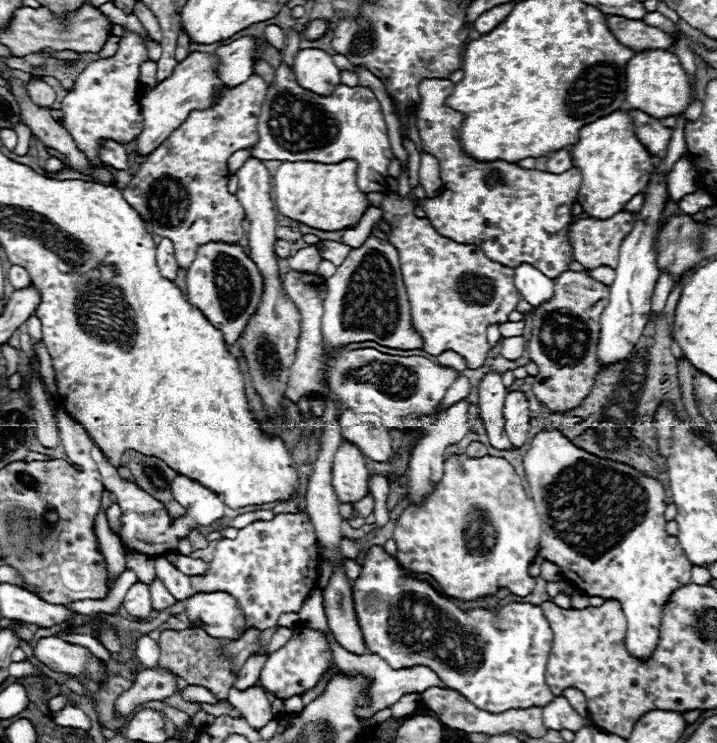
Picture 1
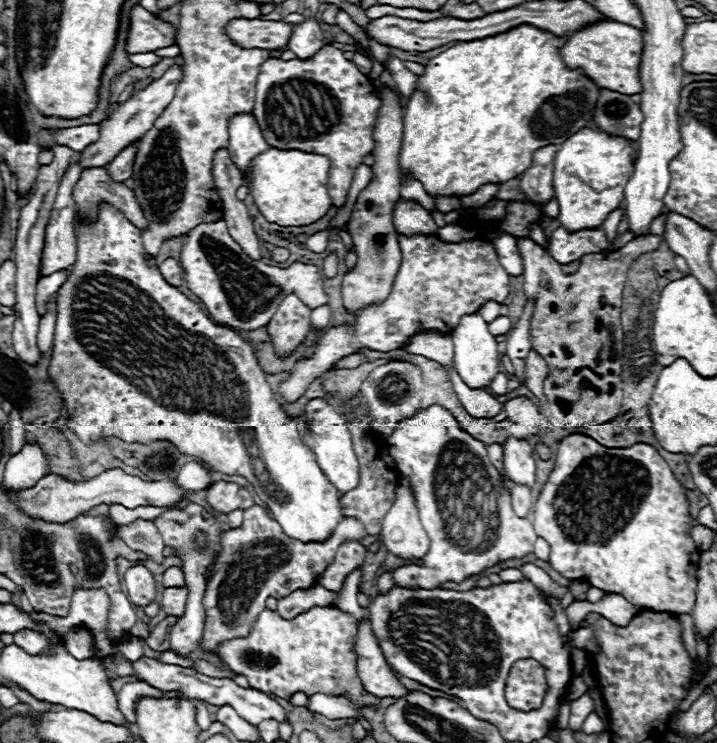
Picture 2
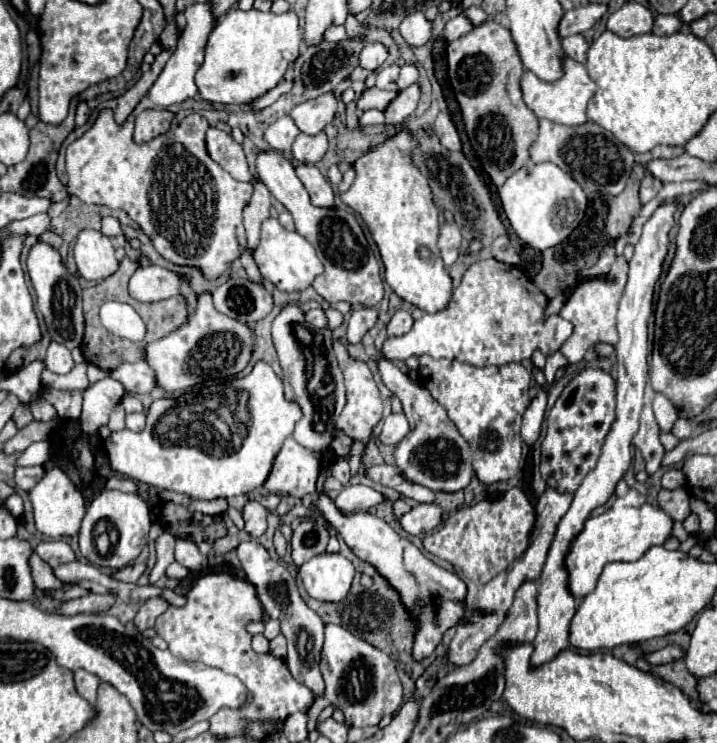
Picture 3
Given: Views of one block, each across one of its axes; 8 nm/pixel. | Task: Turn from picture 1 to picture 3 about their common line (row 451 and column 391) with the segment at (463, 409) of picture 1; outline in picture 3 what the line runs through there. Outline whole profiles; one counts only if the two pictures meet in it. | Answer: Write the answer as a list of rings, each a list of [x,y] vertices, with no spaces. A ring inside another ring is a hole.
[[[390,414],[384,424],[382,424],[382,432],[380,432],[380,442],[382,444],[398,444],[404,436],[408,434],[408,420],[404,414]]]

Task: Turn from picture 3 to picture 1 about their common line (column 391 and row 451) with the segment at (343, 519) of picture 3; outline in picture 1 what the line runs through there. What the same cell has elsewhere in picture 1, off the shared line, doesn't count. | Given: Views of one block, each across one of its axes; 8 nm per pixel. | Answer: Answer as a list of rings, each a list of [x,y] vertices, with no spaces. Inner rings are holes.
[[[558,430],[538,432],[530,440],[530,448],[522,458],[522,464],[530,484],[530,498],[534,500],[542,518],[540,556],[560,566],[564,580],[568,580],[580,592],[620,602],[628,622],[624,646],[630,656],[646,662],[658,646],[662,610],[674,590],[690,584],[692,568],[692,562],[686,558],[680,540],[666,532],[664,486],[626,464],[604,460],[576,448]]]

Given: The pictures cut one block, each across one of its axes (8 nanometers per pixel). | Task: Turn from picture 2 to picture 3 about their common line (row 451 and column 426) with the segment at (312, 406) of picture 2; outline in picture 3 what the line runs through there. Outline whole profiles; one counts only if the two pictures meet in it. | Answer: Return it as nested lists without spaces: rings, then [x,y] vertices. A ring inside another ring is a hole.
[[[494,258],[478,260],[464,272],[460,286],[454,288],[452,300],[444,310],[436,314],[424,314],[420,320],[414,322],[408,334],[388,338],[384,342],[382,354],[390,360],[408,360],[414,354],[430,354],[432,358],[458,358],[472,366],[506,366],[532,358],[536,350],[540,350],[544,356],[550,356],[562,348],[562,344],[570,338],[574,326],[558,314],[546,316],[546,306],[546,294],[540,292],[530,280],[526,280],[526,274],[520,268],[508,266]]]

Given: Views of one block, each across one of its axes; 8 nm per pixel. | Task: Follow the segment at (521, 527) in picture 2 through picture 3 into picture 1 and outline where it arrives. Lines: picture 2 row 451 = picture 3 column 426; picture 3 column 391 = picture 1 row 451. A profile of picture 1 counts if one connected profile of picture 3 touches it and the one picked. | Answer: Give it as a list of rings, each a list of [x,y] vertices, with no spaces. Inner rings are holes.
[[[344,408],[336,418],[340,434],[350,444],[356,444],[364,456],[379,462],[389,462],[392,457],[390,430],[380,424],[376,416],[354,414]]]

